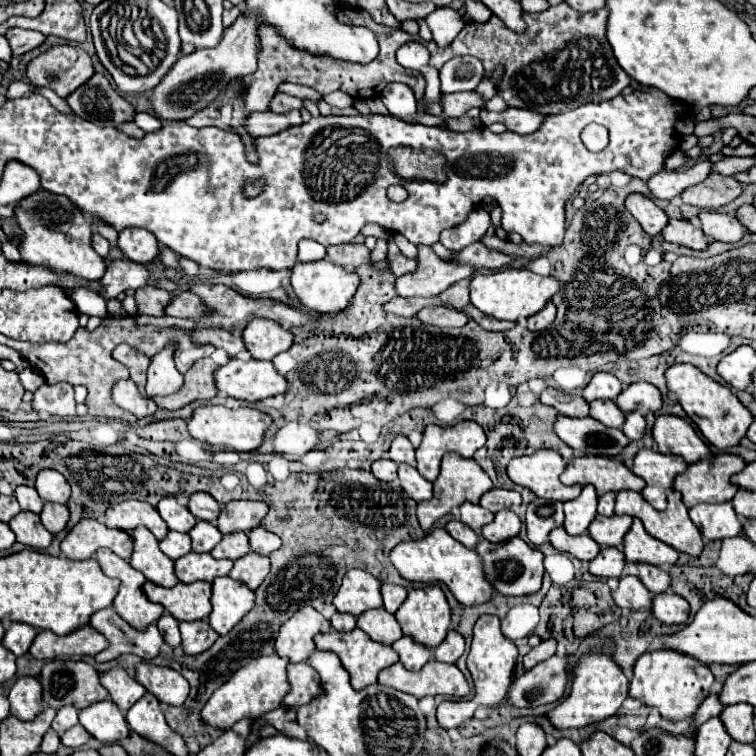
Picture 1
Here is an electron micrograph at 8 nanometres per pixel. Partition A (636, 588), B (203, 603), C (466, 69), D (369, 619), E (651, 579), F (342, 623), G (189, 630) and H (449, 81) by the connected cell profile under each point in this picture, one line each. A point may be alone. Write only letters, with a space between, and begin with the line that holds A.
A
B
C H
D
E
F
G

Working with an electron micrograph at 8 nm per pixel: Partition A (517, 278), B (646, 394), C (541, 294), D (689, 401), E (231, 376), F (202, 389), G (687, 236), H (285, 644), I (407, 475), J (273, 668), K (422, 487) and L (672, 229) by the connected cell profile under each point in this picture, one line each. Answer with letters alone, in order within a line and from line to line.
A C
B
D
E
F
G L
H
I K
J

